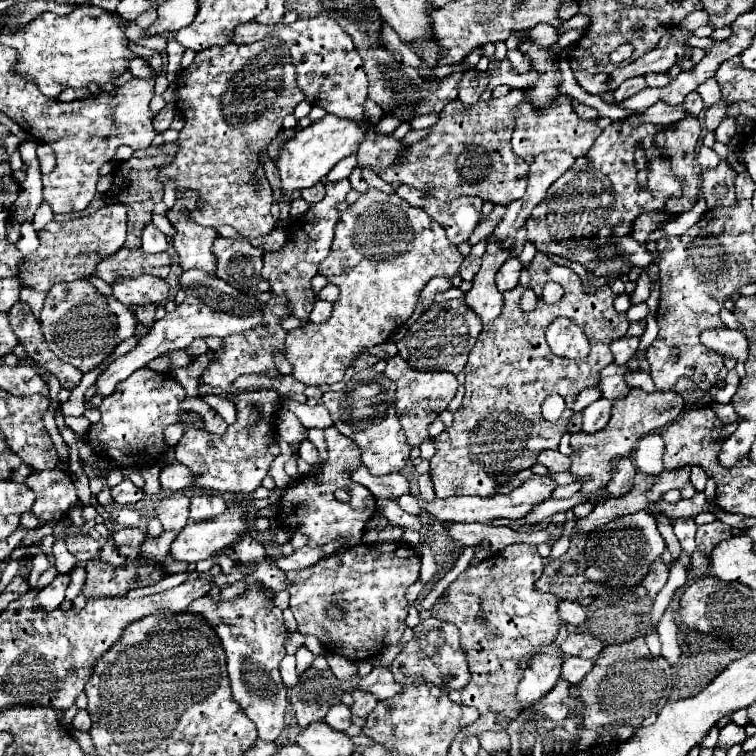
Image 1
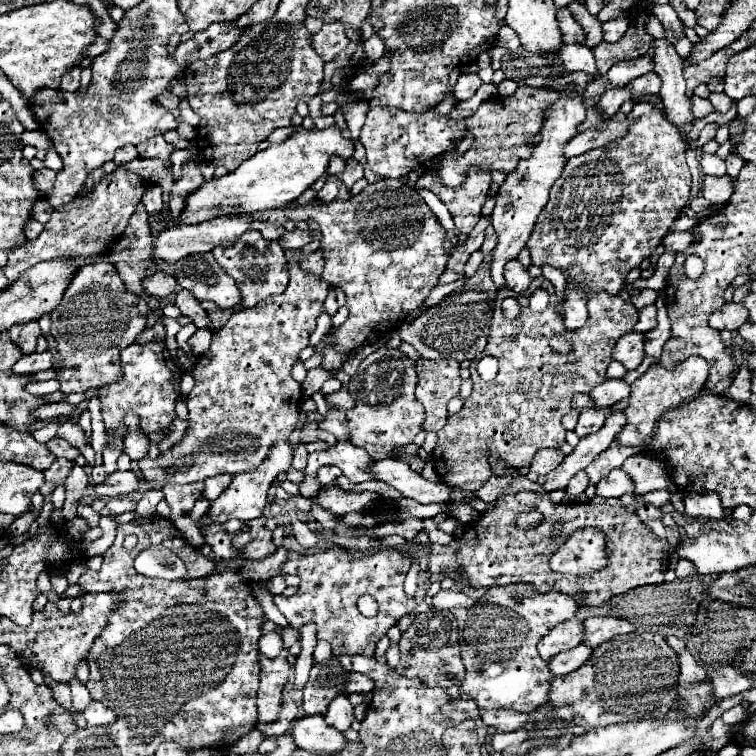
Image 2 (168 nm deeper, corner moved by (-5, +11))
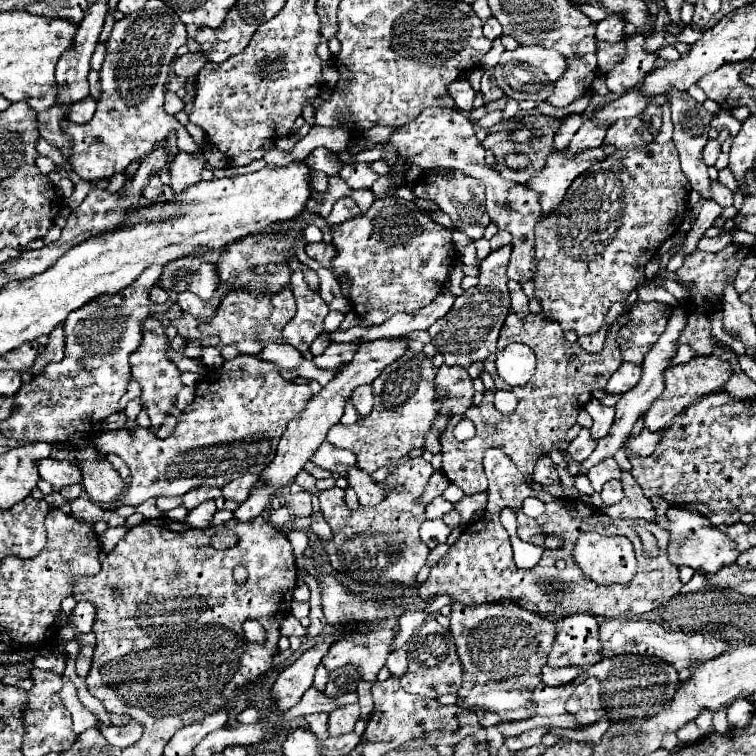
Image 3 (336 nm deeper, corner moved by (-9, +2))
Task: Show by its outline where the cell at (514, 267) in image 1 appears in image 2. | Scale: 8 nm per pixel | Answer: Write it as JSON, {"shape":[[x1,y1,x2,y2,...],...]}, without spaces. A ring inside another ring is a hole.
{"shape":[[513,258,505,264,505,280,507,280,507,286,513,288,515,292,525,292,531,284,531,276,529,276,527,268,517,258]]}

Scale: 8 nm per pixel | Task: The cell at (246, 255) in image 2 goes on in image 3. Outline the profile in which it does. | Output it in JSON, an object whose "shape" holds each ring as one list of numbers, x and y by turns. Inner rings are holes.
{"shape":[[291,287,279,295,263,295,263,297,249,295,247,291,233,291,223,297,217,315,211,321,205,323,183,313,179,319,171,321,171,325,175,325,177,333,187,341,197,339,201,347,223,349,225,345,235,345,239,349,243,347,241,351,247,351,247,355,257,355,261,351,261,341,263,347,269,343,285,343,285,339,281,337,281,329,289,323,289,319,293,319,293,313,295,313,295,299]]}

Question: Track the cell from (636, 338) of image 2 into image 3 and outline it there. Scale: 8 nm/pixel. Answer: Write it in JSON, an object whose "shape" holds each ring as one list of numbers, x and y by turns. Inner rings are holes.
{"shape":[[623,363,607,381,605,389,609,395,617,395,617,393,625,393,629,389,633,389,633,385,637,385,641,377,641,367,633,365,633,363]]}

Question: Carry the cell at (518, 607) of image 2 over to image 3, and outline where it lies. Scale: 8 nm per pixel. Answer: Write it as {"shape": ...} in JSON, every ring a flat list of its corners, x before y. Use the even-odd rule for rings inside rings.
{"shape":[[485,603,485,605,451,605,451,627,449,631,455,637,457,655,463,665,463,685,457,693,457,705,461,709,481,707,485,711,497,713,503,721,519,721,527,719,535,713,535,705,531,701,533,689,541,683,541,667,547,663,547,655,555,641,555,623,527,613,517,603]]}

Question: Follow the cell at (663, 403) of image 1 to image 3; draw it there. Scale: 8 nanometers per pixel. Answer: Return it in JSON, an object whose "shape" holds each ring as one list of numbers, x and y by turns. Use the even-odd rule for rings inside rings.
{"shape":[[693,357,687,363,669,367,665,371,665,391,661,393,661,397,657,397,655,405,649,407,649,413,645,413,647,429,651,429,651,431,665,429,675,415,685,411,689,405,695,405,701,397,723,387,725,381,731,377,731,373,733,373,731,365,727,361,721,361,719,357]]}

